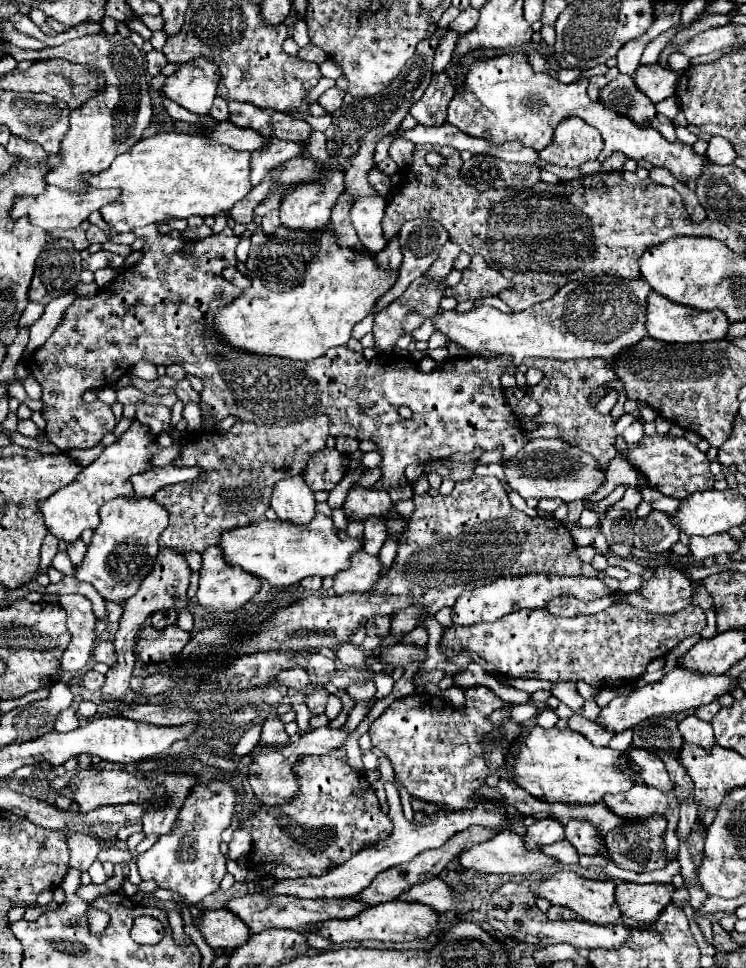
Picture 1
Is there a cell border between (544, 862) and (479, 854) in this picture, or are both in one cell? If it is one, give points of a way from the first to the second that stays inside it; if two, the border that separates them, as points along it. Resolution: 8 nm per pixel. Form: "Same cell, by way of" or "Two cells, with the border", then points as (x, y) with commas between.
Same cell, by way of (511, 865)

